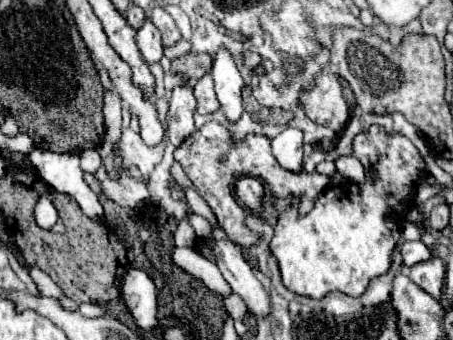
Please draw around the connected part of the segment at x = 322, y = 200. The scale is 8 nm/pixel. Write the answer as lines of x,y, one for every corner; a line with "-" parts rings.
370,127
368,133
360,133
354,139
354,157
362,161
366,167
366,183
360,185
360,195
350,193
348,189
336,185
324,191
310,213
298,215
296,207
290,207
282,213
270,249
280,263
280,273
284,285
298,293
312,299
322,299
330,291
342,291
352,297
360,297
372,277
384,275
390,267
392,251
400,239
400,223
404,221
402,215
408,207
412,207
414,197
414,183
418,183
424,175
424,161
418,149
400,133
384,133
382,127

